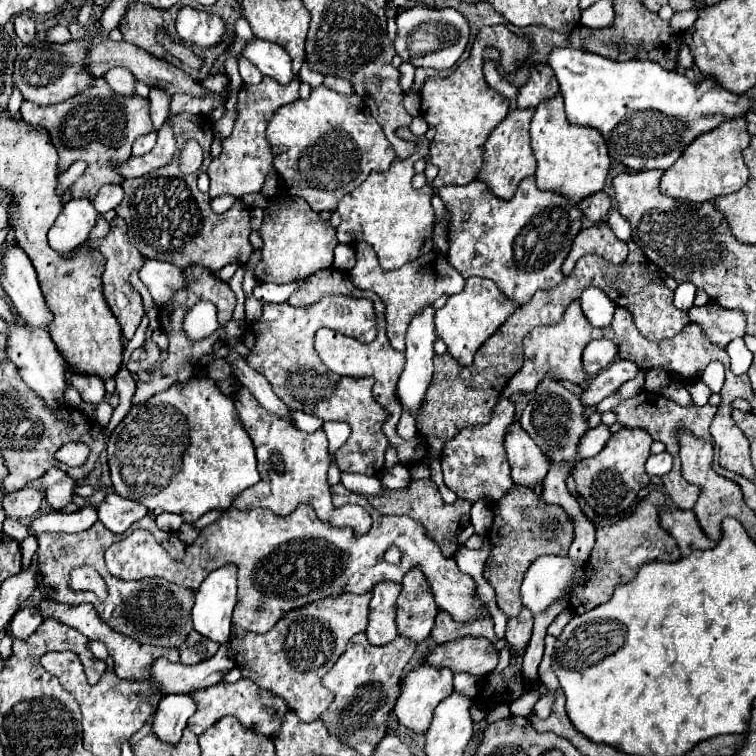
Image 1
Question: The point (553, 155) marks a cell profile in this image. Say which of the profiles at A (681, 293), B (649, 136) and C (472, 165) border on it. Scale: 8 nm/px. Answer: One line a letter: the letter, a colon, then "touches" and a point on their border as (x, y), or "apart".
A: apart
B: touches (583, 126)
C: apart

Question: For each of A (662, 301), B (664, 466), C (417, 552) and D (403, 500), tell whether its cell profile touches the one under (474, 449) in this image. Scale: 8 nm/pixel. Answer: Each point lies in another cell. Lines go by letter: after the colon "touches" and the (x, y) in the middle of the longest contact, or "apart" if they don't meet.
A: touches (476, 424)
B: apart
C: apart
D: touches (464, 498)

